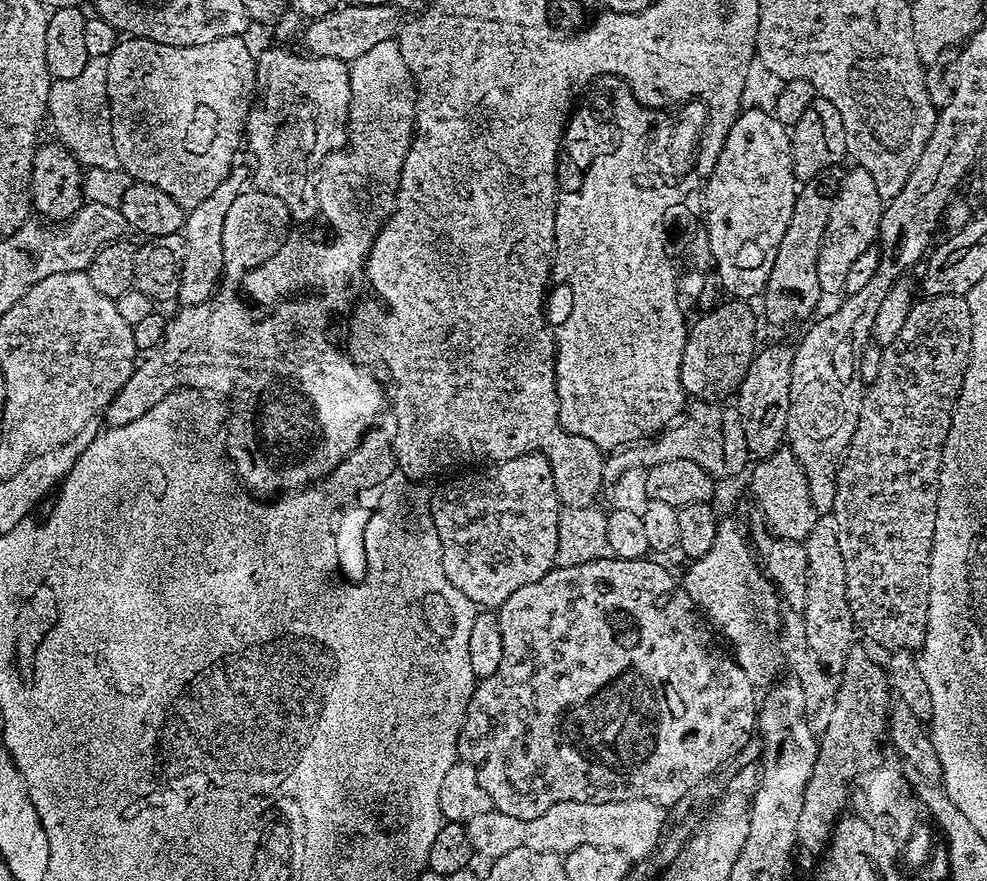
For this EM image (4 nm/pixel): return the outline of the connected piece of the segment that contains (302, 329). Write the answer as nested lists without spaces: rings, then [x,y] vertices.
[[[220,290],[216,292],[212,299],[206,302],[189,308],[181,307],[179,309],[180,313],[167,321],[164,337],[161,338],[160,344],[152,351],[149,351],[137,363],[136,367],[132,369],[126,386],[122,386],[119,394],[108,403],[107,408],[102,413],[102,420],[109,428],[126,426],[128,422],[134,422],[138,418],[142,418],[142,414],[146,414],[146,410],[150,410],[150,406],[162,402],[162,398],[166,398],[166,394],[175,392],[177,388],[196,388],[199,392],[219,394],[230,401],[230,407],[226,412],[226,427],[222,432],[222,448],[226,453],[227,463],[230,465],[236,479],[253,497],[275,498],[281,494],[298,492],[300,489],[307,488],[308,485],[324,479],[325,476],[329,476],[356,449],[369,429],[375,425],[372,423],[375,422],[376,415],[380,412],[380,384],[376,381],[375,374],[366,365],[355,364],[346,353],[339,352],[328,341],[328,320],[324,317],[323,310],[314,301],[300,300],[301,298],[285,298],[269,311],[273,311],[269,316],[264,316],[261,320],[255,320],[252,317],[251,310],[247,308],[249,305],[239,295],[237,296],[232,292]]]

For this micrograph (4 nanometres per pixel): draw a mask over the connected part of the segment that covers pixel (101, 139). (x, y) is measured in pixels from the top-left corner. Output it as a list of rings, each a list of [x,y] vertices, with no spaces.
[[[108,58],[89,60],[86,70],[78,78],[53,80],[48,95],[50,124],[56,127],[55,139],[71,152],[85,169],[114,170],[120,167],[112,141],[112,115],[106,94]]]

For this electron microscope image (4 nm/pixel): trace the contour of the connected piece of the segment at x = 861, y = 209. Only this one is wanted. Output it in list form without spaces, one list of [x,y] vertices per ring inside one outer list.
[[[859,166],[852,169],[840,180],[840,189],[831,197],[830,218],[826,222],[824,237],[818,250],[818,286],[825,297],[839,297],[844,292],[846,273],[850,265],[858,259],[867,248],[877,243],[880,235],[880,216],[884,204],[874,186],[874,178],[866,174]]]

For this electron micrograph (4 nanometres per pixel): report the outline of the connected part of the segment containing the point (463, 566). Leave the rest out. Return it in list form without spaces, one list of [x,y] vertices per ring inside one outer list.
[[[541,453],[520,455],[518,458],[492,464],[481,472],[468,470],[461,480],[448,480],[430,492],[430,510],[434,530],[438,530],[442,546],[442,566],[448,581],[466,594],[478,608],[499,608],[515,590],[528,586],[550,572],[555,565],[558,526],[562,506],[554,488],[549,462]]]

